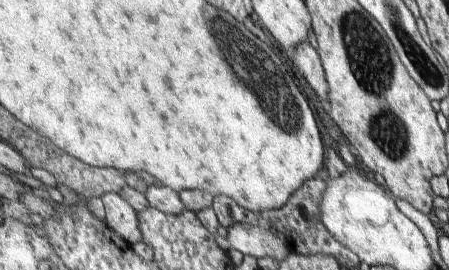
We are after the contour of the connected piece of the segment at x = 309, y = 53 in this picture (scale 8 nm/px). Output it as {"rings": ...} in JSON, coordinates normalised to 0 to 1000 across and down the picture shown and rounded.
{"rings":[[[686,156],[675,159],[657,178],[650,215],[655,237],[717,381],[724,393],[733,389],[733,300],[728,296],[726,259],[722,256],[710,189],[702,185]]]}

